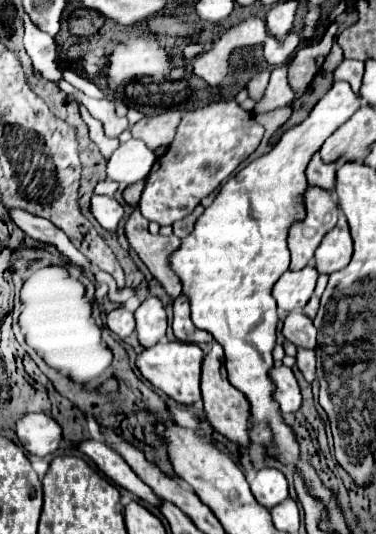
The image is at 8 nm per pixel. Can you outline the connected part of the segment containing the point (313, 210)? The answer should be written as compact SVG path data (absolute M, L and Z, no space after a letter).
M307 185L307 193L303 193L303 209L305 209L305 219L295 221L287 237L289 251L291 251L291 269L303 269L313 261L315 249L319 247L325 233L329 233L335 227L339 217L339 205L335 201L335 193L333 191L327 193L327 189L319 189L317 185Z

